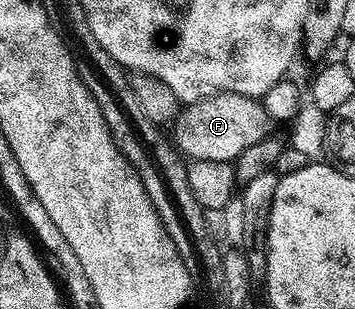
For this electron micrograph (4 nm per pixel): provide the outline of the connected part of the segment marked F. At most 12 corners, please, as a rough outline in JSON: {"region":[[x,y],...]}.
{"region":[[257,97],[189,103],[174,140],[189,159],[231,163],[266,139]]}

